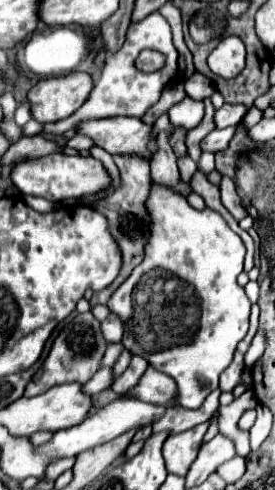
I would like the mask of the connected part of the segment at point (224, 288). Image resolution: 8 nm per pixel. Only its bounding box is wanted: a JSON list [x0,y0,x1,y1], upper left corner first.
[108,183,250,409]

